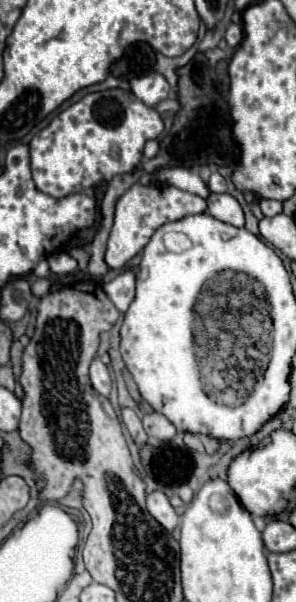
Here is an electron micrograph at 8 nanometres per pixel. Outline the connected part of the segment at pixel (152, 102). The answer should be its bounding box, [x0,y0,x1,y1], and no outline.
[131,73,169,107]

